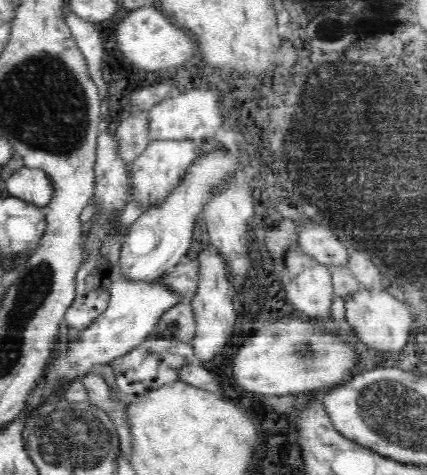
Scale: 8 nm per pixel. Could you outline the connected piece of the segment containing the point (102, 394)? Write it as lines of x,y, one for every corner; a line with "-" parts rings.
89,373
80,380
87,390
89,401
104,410
113,419
120,440
120,450
128,457
130,455
130,433
125,425
125,416
123,416
125,405
111,399
107,383
99,373

